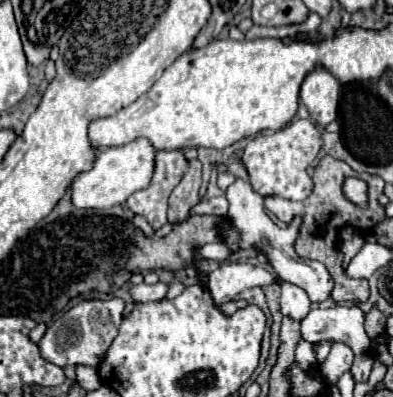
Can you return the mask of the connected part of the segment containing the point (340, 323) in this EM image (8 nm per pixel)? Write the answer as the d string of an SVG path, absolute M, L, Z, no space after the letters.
M359 307L311 309L301 321L301 337L309 343L343 341L355 355L365 353L371 345L364 329L365 313Z

